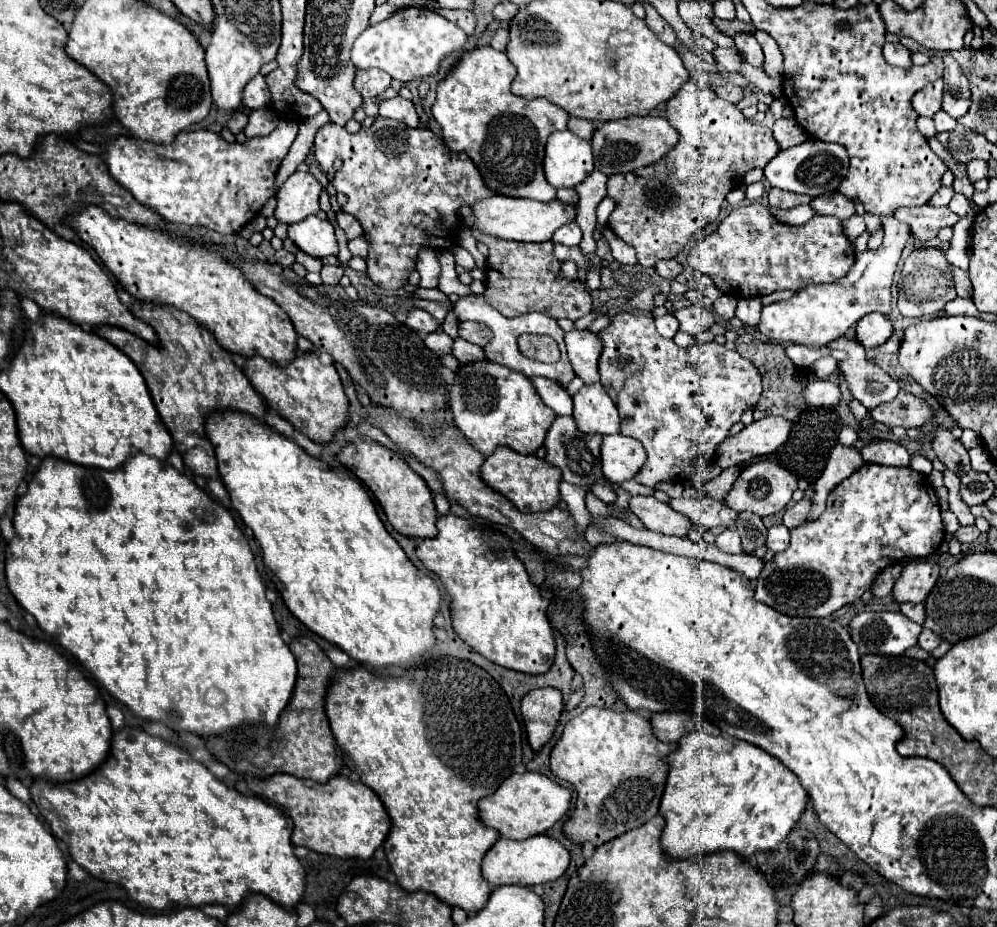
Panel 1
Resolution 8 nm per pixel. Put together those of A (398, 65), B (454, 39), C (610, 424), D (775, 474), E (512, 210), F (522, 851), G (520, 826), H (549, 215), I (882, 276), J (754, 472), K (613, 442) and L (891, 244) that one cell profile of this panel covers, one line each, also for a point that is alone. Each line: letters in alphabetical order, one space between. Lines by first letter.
A B
C
D J
E H
F
G
I L
K

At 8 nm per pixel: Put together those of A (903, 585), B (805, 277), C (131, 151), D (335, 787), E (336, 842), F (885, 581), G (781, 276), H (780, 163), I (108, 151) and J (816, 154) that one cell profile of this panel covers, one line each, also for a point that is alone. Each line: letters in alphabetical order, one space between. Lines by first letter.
A
B G
C I
D E
F
H J

